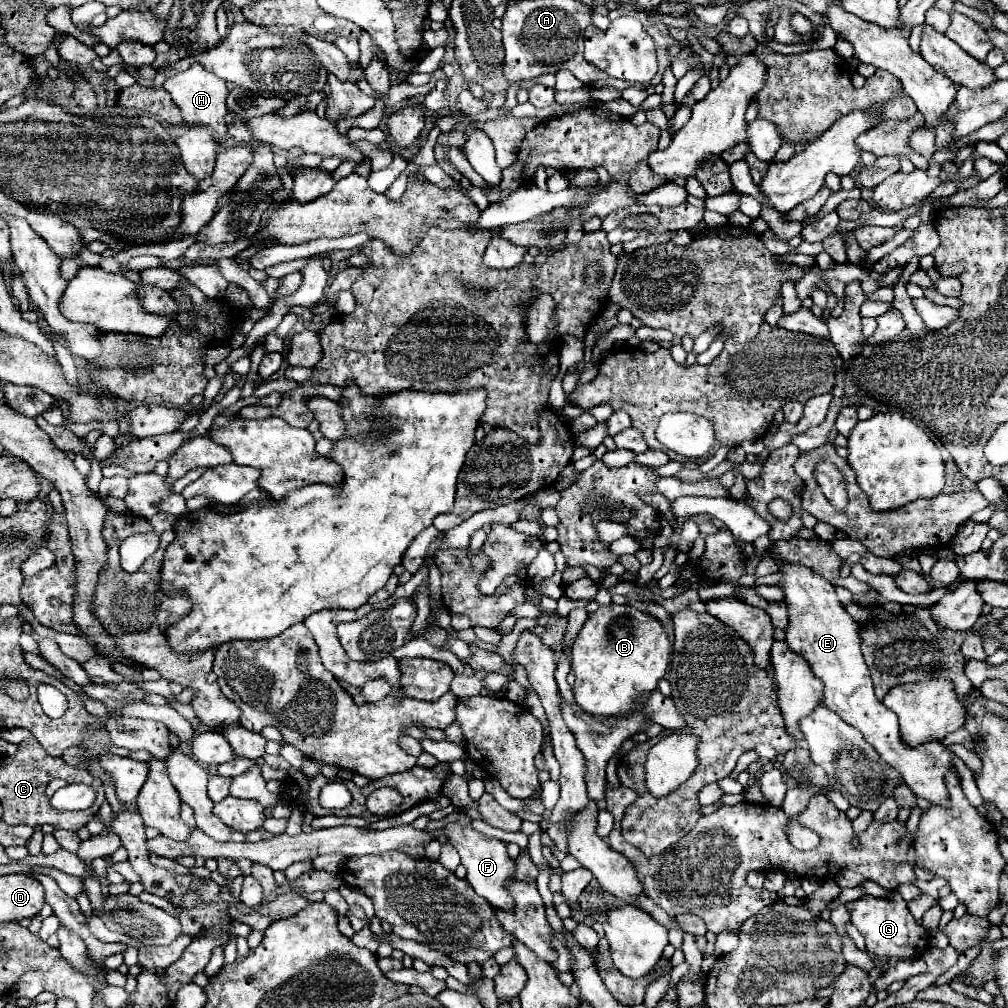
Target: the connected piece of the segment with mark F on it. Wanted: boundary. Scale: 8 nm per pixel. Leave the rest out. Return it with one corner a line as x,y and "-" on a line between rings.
448,824
442,832
448,836
450,844
458,850
458,854
462,858
462,866
466,868
466,880
474,888
474,892
478,896
486,898
492,908
500,908
504,912
512,912
514,900
512,900
510,892
506,890
506,884
516,880
516,864
508,856
506,844
502,840
498,840
498,838
490,838
486,834
476,832
472,826

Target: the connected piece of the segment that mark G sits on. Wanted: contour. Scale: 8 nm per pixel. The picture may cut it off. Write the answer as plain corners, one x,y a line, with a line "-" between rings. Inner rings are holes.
862,896
854,902
846,904
852,924
860,930
860,934
866,940
866,950
868,954
874,956
886,956
886,958
914,958
924,952
928,944
928,932
924,926
920,926
914,916
910,914
906,902
896,896
894,900
884,900
884,898
874,898
874,896

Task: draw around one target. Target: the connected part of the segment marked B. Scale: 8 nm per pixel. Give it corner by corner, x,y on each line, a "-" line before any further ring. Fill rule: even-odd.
630,604
600,606
588,616
572,646
572,672
576,674
572,692
576,704
594,716
624,716
634,712
640,704
644,704
646,696
658,688
658,682
668,670
670,652
672,646
668,636
654,616
640,612

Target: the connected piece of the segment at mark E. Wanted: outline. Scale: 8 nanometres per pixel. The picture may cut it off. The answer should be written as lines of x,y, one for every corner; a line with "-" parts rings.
782,564
780,572
780,586
784,590
790,614
786,642
792,648
792,652
800,654
808,662
814,676
818,676
824,682
824,704
832,712
842,716
846,724
860,730
862,736
882,756
882,760
902,774
904,782
918,798
924,798
934,806
950,808
944,774
948,772
948,768
954,766
954,752
942,748
942,744
934,740
924,742
916,748
904,744
904,740
900,738
896,714
884,708
884,704
874,696
870,672
860,652
860,626
842,608
834,592
834,586
822,576
816,576
816,572
810,572
810,568
800,568
800,564

